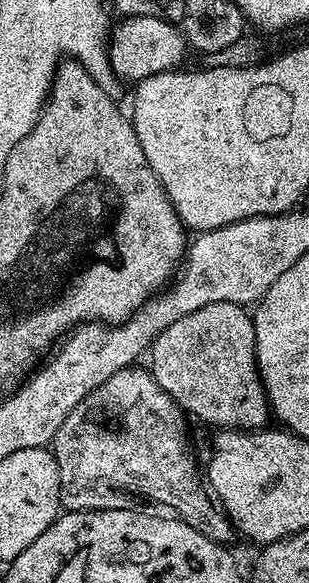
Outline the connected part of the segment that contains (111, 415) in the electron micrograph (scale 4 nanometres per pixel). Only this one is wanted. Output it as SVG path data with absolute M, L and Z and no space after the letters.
M131 366L112 374L112 378L108 378L108 382L104 382L92 394L88 394L82 399L82 402L70 411L68 418L64 418L60 430L56 430L52 441L52 451L56 458L56 466L60 470L62 508L72 512L93 510L95 508L134 508L136 504L134 500L143 500L146 503L143 505L153 506L155 509L165 510L167 513L173 514L177 519L192 525L208 538L215 540L217 544L230 542L230 539L235 539L236 533L230 521L226 519L225 512L220 510L219 505L212 499L211 493L204 487L203 481L200 479L199 465L198 468L194 465L194 458L190 454L190 436L186 433L187 413L183 412L182 407L158 385L156 378L150 371L145 367L138 367L142 366Z

